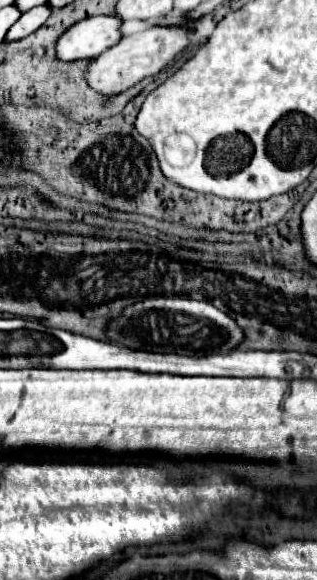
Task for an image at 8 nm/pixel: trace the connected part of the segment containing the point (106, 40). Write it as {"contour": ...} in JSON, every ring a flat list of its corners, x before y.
{"contour":[[92,16,76,22,56,46,60,60,78,60,78,58,94,58,106,52,118,38,122,20,118,16]]}

